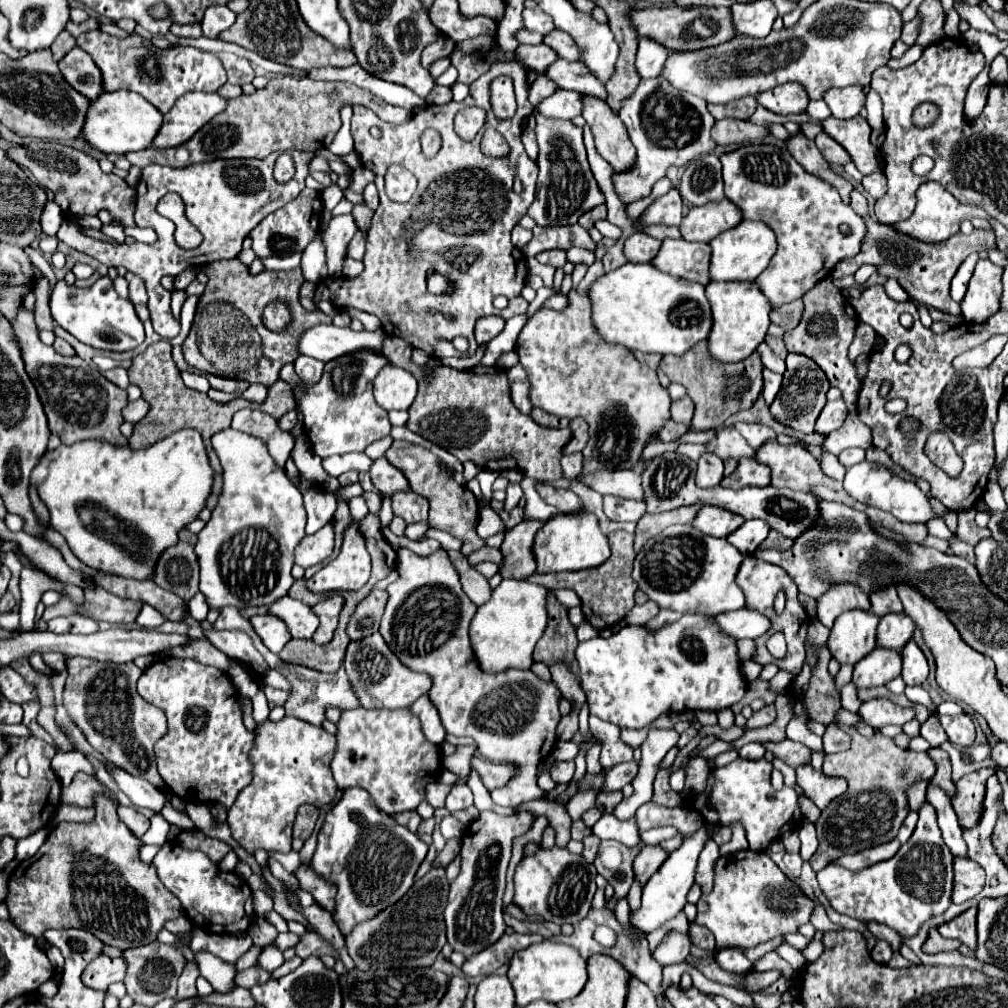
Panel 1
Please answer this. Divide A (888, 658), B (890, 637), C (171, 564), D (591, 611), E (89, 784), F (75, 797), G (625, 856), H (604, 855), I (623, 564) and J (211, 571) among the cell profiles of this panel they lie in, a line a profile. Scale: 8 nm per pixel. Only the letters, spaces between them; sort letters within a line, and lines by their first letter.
A
B
C
D I
E F
G H
J

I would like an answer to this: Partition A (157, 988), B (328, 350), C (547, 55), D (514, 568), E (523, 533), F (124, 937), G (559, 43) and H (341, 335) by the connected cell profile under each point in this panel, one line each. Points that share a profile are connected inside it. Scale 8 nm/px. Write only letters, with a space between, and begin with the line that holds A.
A
B H
C
D E
F
G

